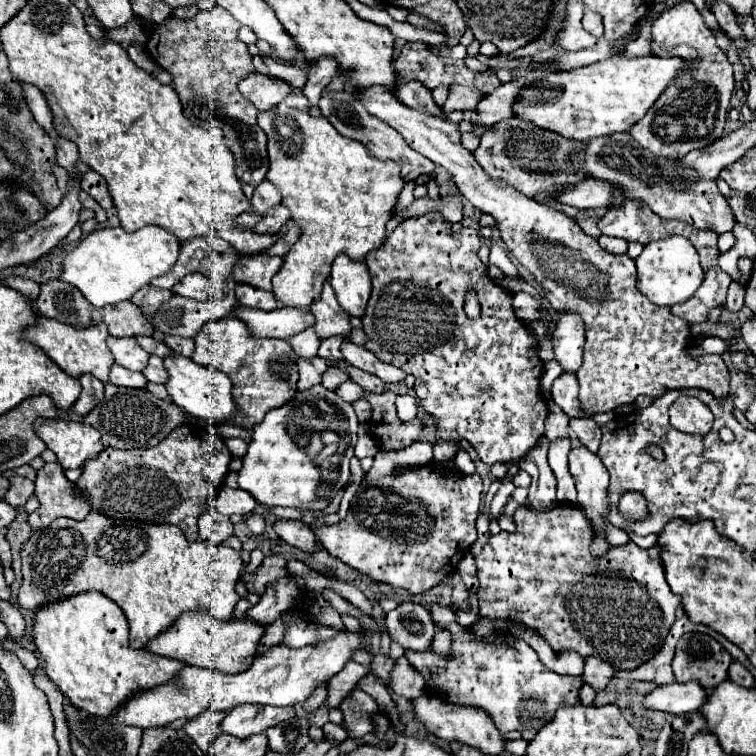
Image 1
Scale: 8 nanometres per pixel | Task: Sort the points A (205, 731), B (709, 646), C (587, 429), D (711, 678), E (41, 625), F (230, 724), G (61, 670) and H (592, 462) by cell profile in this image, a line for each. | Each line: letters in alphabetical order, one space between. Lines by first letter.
A
B D
C
E G
F
H

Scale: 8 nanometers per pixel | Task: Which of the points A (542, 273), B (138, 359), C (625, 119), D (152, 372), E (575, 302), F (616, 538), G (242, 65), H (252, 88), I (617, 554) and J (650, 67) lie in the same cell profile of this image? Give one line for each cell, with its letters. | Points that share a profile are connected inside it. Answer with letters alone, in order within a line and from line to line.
A E
B
C J
D
F
G
H
I

